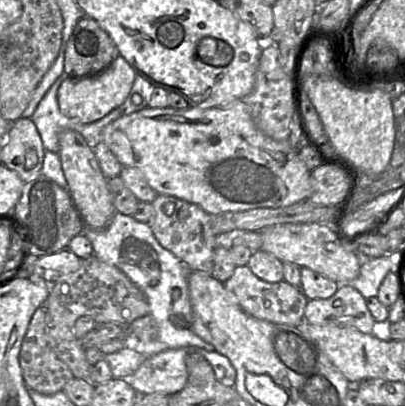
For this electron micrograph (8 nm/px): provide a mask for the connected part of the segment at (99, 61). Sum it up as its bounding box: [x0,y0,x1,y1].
[64,16,119,78]

